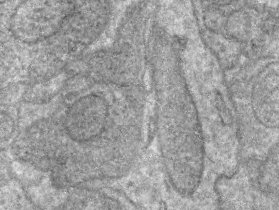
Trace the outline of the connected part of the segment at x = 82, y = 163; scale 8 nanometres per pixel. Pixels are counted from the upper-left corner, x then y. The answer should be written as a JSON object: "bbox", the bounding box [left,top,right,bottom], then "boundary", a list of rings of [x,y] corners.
{"bbox":[26,83,140,186],"boundary":[[[93,83],[83,92],[64,97],[59,109],[49,120],[32,125],[26,137],[34,149],[43,149],[49,158],[49,173],[58,186],[81,186],[94,178],[118,178],[132,166],[140,141],[140,112],[129,103],[126,93],[115,83]]]}

